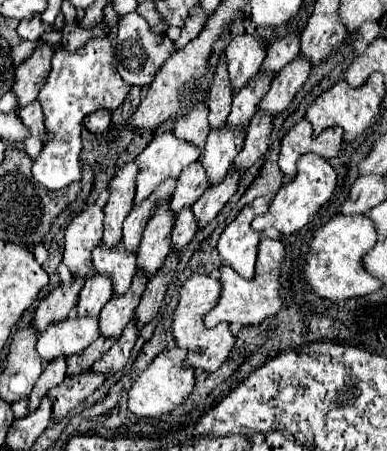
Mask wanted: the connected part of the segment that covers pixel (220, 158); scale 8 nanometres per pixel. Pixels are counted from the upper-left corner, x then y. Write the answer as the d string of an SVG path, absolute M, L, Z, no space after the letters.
M229 124L225 128L209 132L201 154L201 164L205 166L211 184L219 184L231 170L235 156L243 148L243 136L245 136L243 126L231 128Z

